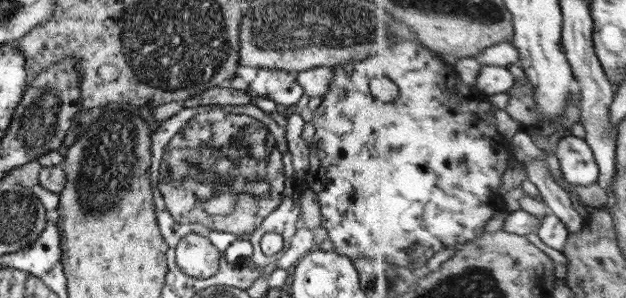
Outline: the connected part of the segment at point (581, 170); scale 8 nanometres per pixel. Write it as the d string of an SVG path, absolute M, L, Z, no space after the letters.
M567 132L556 140L554 154L559 160L563 178L576 185L597 183L600 174L599 165L587 139L575 137Z

